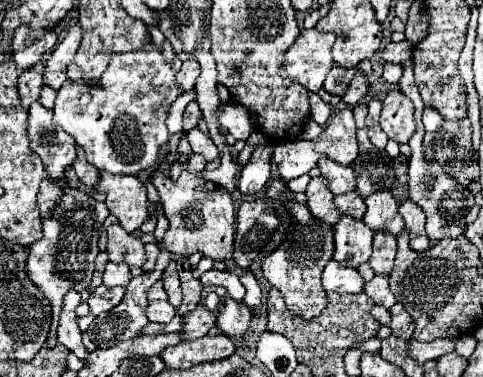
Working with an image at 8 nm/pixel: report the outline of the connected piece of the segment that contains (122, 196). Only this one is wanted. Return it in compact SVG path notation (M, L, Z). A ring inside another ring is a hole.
M101 172L97 192L105 194L105 206L127 232L139 230L149 218L145 184L137 176L113 176Z

